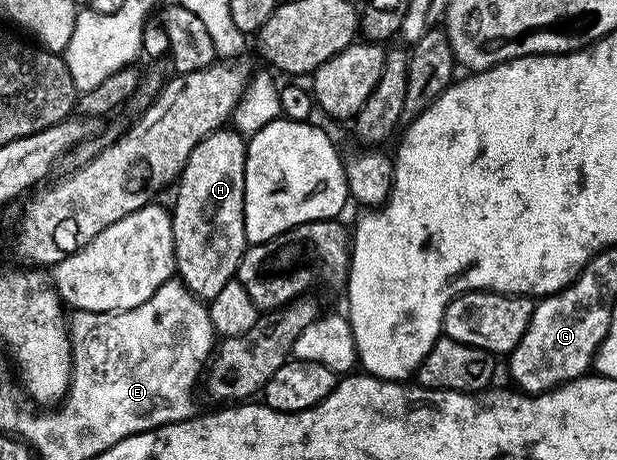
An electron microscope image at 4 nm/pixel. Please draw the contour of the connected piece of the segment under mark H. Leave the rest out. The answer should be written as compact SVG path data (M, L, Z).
M219 128L204 136L188 156L181 174L176 179L178 195L172 205L172 236L174 264L177 277L197 298L211 300L229 281L236 278L238 265L247 248L244 228L244 176L246 175L246 143L238 130Z

